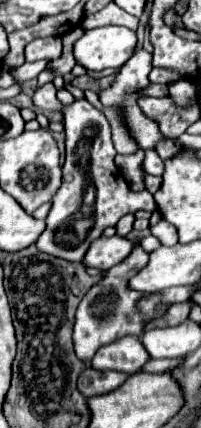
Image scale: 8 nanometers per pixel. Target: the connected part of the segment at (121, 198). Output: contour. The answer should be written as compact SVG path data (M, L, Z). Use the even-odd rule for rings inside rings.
M76 99L70 105L62 107L64 129L66 129L66 161L62 167L62 185L52 199L52 209L46 217L46 229L38 237L36 247L52 257L66 261L82 261L88 245L102 235L110 225L116 225L126 213L136 213L140 209L154 213L156 201L146 189L140 193L130 191L120 169L114 165L116 151L110 139L110 123L106 115L90 105L86 99ZM82 155L88 155L88 169L78 165ZM94 185L96 197L90 203L84 203L86 187Z

